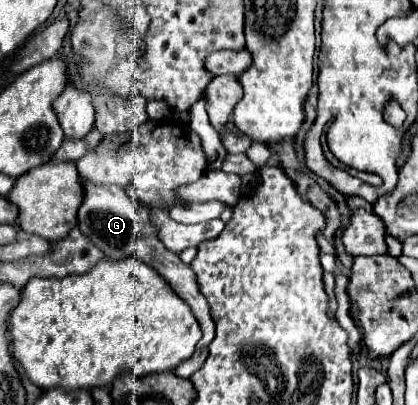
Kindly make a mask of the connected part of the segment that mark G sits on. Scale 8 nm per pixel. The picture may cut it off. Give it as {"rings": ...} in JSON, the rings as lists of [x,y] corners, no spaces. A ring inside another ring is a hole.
{"rings":[[[81,179],[81,183],[83,183],[83,203],[77,213],[81,233],[85,233],[109,259],[125,259],[127,255],[135,255],[135,257],[143,259],[145,263],[149,263],[155,271],[159,271],[167,279],[167,283],[173,287],[173,291],[189,303],[191,311],[195,313],[197,321],[201,323],[203,337],[199,339],[199,343],[195,347],[195,355],[191,355],[191,359],[185,359],[183,363],[179,363],[179,367],[175,367],[175,371],[173,371],[175,375],[189,379],[205,363],[205,359],[209,355],[209,343],[213,341],[213,335],[215,335],[215,323],[209,313],[209,303],[197,287],[193,269],[189,265],[185,265],[179,255],[175,255],[163,243],[159,243],[159,239],[155,237],[155,231],[149,223],[147,205],[143,205],[135,197],[131,197],[127,191],[123,191],[115,185],[95,185],[95,183],[87,183],[85,179]]]}

